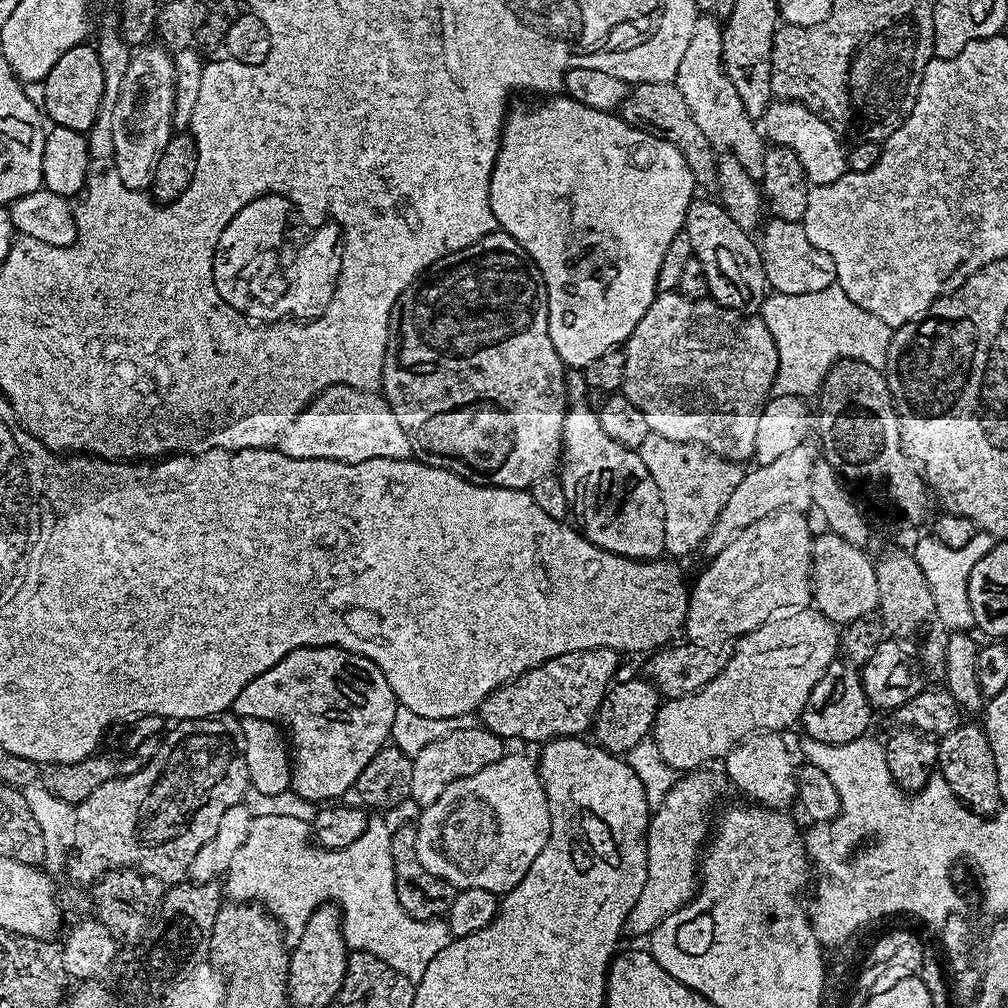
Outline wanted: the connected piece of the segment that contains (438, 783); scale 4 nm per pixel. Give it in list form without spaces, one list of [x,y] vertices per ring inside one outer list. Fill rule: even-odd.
[[[486,727],[474,729],[458,729],[446,737],[440,737],[428,746],[423,746],[412,757],[410,770],[410,790],[408,791],[411,803],[423,806],[434,802],[442,790],[450,782],[458,778],[466,778],[470,774],[478,774],[478,770],[486,770],[494,762],[498,762],[506,755],[506,742],[498,734],[494,734]]]

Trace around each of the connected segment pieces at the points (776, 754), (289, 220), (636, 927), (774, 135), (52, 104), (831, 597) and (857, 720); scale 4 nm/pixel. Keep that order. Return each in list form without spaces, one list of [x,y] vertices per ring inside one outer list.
[[[757,732],[751,736],[747,736],[745,740],[741,740],[739,744],[736,744],[734,747],[728,751],[728,755],[723,757],[722,765],[724,764],[724,772],[723,775],[726,777],[728,775],[728,780],[733,784],[734,787],[737,788],[738,791],[741,792],[744,796],[749,796],[749,801],[755,802],[757,805],[765,806],[768,808],[779,808],[781,810],[787,809],[789,806],[788,803],[793,803],[796,800],[796,773],[798,771],[797,765],[792,765],[792,756],[788,753],[788,744],[783,740],[783,735],[780,732]]]
[[[266,198],[266,200],[260,200],[260,202],[252,204],[252,206],[248,206],[248,208],[232,222],[232,226],[224,232],[224,236],[222,236],[222,240],[220,240],[220,246],[218,246],[218,254],[216,254],[216,274],[218,274],[220,290],[222,290],[222,294],[226,294],[226,300],[228,300],[228,302],[242,304],[242,296],[238,294],[238,290],[236,290],[236,294],[234,294],[234,286],[232,286],[230,280],[232,280],[232,278],[236,276],[236,272],[238,272],[244,264],[248,264],[258,252],[268,252],[272,246],[296,246],[298,230],[294,230],[294,218],[298,218],[298,216],[294,216],[292,208],[288,208],[284,200],[280,200],[280,198]]]
[[[693,770],[673,782],[672,789],[654,808],[648,821],[646,886],[630,910],[624,932],[647,937],[669,916],[692,899],[698,887],[698,861],[710,836],[708,815],[720,796],[721,777],[712,770]]]
[[[781,99],[769,104],[762,117],[762,132],[773,145],[789,148],[794,153],[809,185],[829,184],[849,171],[846,148],[840,145],[841,137],[820,113],[811,112],[805,104]]]
[[[85,42],[75,44],[73,48],[66,50],[66,54],[62,54],[62,58],[58,58],[58,62],[54,62],[50,74],[44,77],[42,87],[44,87],[42,108],[47,119],[49,121],[52,119],[51,123],[55,127],[69,128],[86,134],[94,126],[94,118],[100,109],[104,89],[102,62],[95,47],[91,43]]]
[[[827,530],[821,532],[821,536],[819,533],[812,541],[812,596],[815,607],[826,619],[840,626],[871,617],[880,607],[873,557],[868,557],[859,544],[846,542],[846,538]]]
[[[837,658],[826,666],[826,670],[812,690],[804,706],[799,723],[804,724],[804,732],[812,740],[820,744],[835,746],[854,742],[865,735],[868,723],[872,720],[874,709],[866,698],[866,690],[862,686],[862,678],[857,665]]]

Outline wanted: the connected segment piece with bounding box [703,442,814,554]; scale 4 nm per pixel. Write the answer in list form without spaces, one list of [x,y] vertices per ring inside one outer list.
[[[802,442],[794,446],[794,450],[780,455],[774,462],[756,464],[752,469],[749,467],[742,482],[734,486],[734,494],[730,494],[726,506],[722,506],[722,514],[718,514],[703,547],[715,554],[722,551],[743,528],[756,524],[762,518],[772,516],[775,512],[807,509],[812,499],[813,463],[811,450],[807,448],[807,443]]]

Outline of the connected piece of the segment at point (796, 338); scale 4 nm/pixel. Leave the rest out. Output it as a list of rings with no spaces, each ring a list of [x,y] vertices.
[[[833,286],[826,290],[818,290],[814,294],[782,294],[772,292],[765,295],[764,305],[760,307],[759,315],[764,321],[766,330],[774,338],[774,346],[778,350],[778,358],[784,363],[778,376],[778,388],[784,394],[815,393],[818,382],[823,381],[828,369],[838,360],[861,360],[870,366],[881,370],[886,366],[886,354],[890,346],[893,329],[888,328],[887,319],[877,313],[862,310],[839,287]]]

